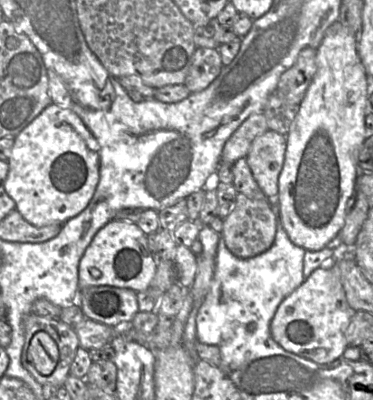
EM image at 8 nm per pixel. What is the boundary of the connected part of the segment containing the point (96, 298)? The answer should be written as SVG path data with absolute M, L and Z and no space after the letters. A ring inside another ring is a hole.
M91 286L79 291L78 300L86 319L93 319L112 327L122 322L131 322L139 312L137 292L129 288Z

